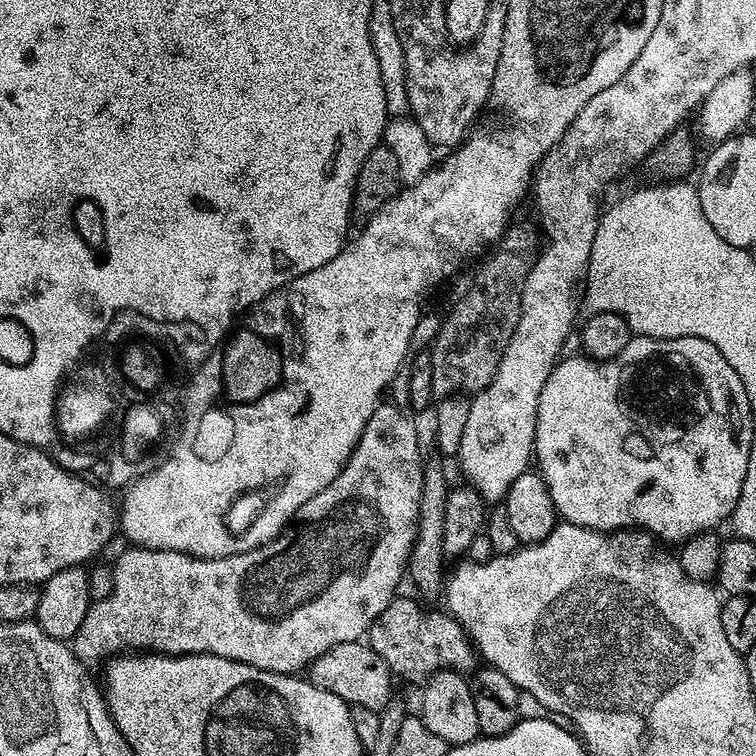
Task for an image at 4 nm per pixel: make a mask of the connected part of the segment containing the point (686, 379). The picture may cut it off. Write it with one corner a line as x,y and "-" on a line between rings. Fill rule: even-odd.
633,335
626,350
622,350
622,354
618,354
612,360
598,361
584,354
579,355
565,355
552,369
552,373
548,375
542,386
542,394
538,398
536,407
534,460
537,465
540,463
539,474
550,490
550,498
557,513
569,524
595,528
598,532
643,530
661,541
676,540
676,542
683,542
701,532
715,529
715,524
720,524
723,520
725,523
736,509
736,503
742,494
742,482
746,478
750,462
750,446
754,442
752,436
754,413
750,410
746,386
742,386
742,378
734,375
730,362
726,362
726,358
722,358
722,354
718,354
718,350
710,346
710,342
693,336
655,340
652,336

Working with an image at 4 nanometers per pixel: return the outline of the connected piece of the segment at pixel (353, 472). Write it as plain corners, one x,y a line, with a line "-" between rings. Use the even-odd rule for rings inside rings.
387,402
377,404
374,414
362,430
362,438
356,443
356,449
352,451
348,461
344,463
344,469
340,471
338,478
334,478
334,482
330,482
326,490
314,494
310,502
306,502
297,510
292,523
284,529
283,533
270,543
263,544
261,548
206,560
198,556
188,556
185,552
167,552
157,548
128,546
112,568
114,586
110,594
106,598
89,603
86,618
82,626
78,626
76,635
70,641
70,647
76,653
76,659
81,660
83,664
95,666
99,660
107,661
125,650
139,650
144,654
162,656
217,656
249,664
267,672
296,674
301,671
299,668
307,669
319,656
326,654
326,650
339,644
354,644
361,638
367,637
368,627
376,621
378,614
382,614
382,610
386,610
386,606
397,595
396,587
399,586
400,579
405,579
408,556
412,552
412,543
416,541
416,521
418,520
420,484
424,481
424,464
422,459
420,460
420,436
416,433
416,424
411,420
413,417
403,407
401,408

